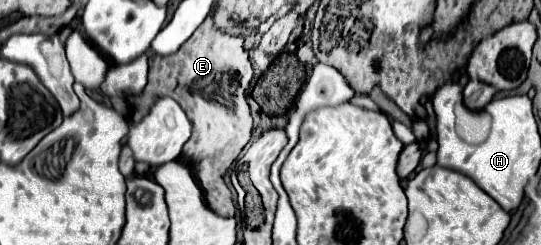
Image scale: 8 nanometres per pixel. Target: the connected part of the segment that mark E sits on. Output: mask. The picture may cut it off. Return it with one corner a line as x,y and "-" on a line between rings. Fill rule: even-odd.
208,17
208,21
204,21
204,25
200,25
200,29
172,57
150,59
144,99
168,95
186,111
194,131
190,141
184,145
182,155
192,161
208,207
222,217
234,217
236,211
230,189
224,183
224,173
242,153
252,135
252,117
246,103
246,89
250,85
250,79
252,65
248,59
248,51
244,49
244,39
226,35
216,29
212,17
-
230,91
238,91
238,99

